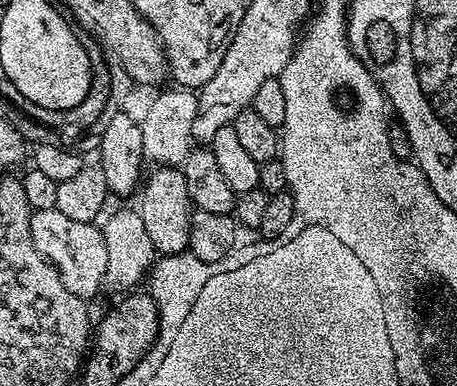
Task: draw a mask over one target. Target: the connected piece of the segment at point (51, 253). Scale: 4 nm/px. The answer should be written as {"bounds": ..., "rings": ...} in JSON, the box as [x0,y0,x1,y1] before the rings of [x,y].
{"bounds":[31,209,108,301],"rings":[[[55,209],[32,210],[31,236],[33,245],[57,269],[65,289],[77,298],[88,301],[104,290],[108,254],[105,251],[105,237],[95,223],[72,221],[65,213]]]}

